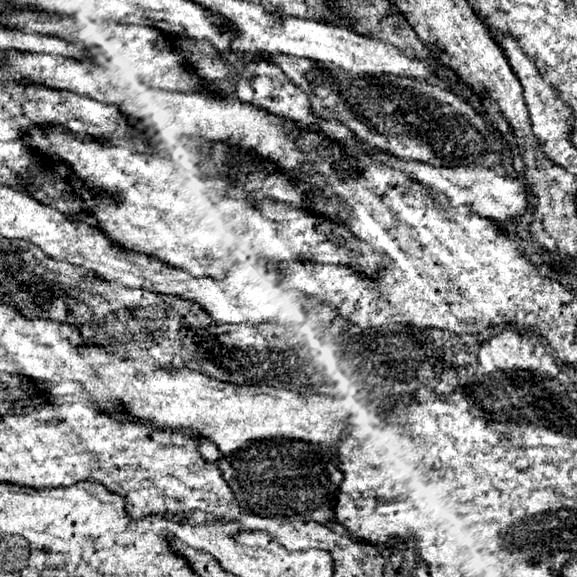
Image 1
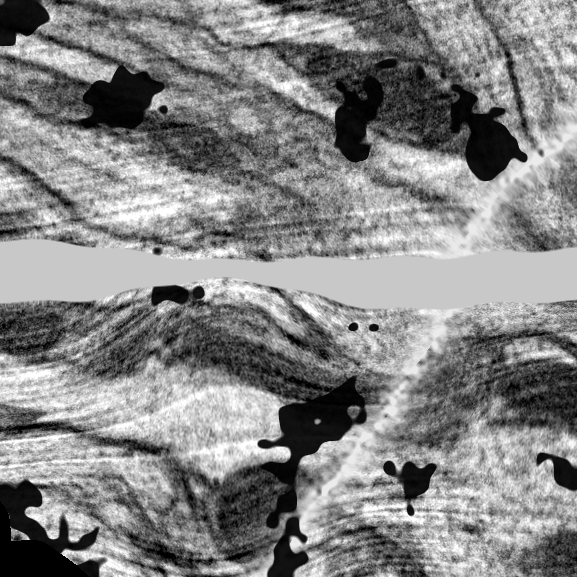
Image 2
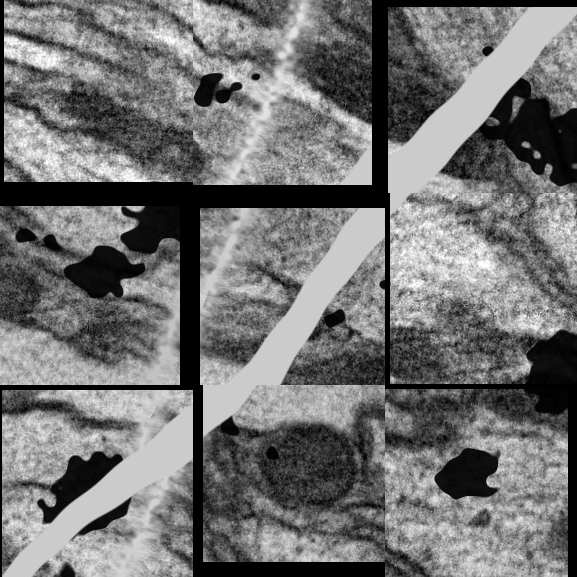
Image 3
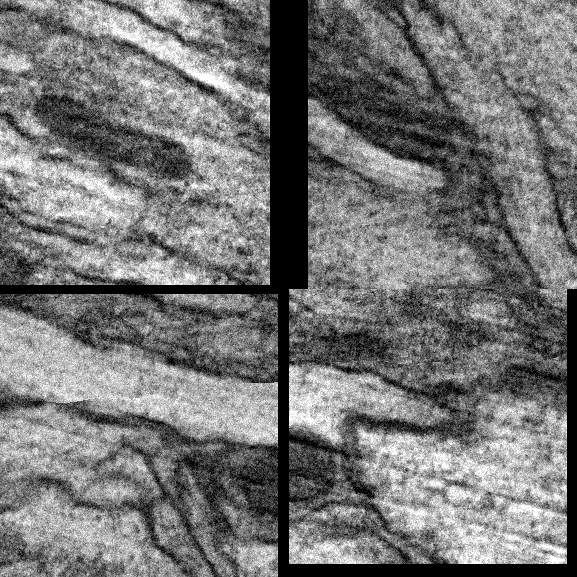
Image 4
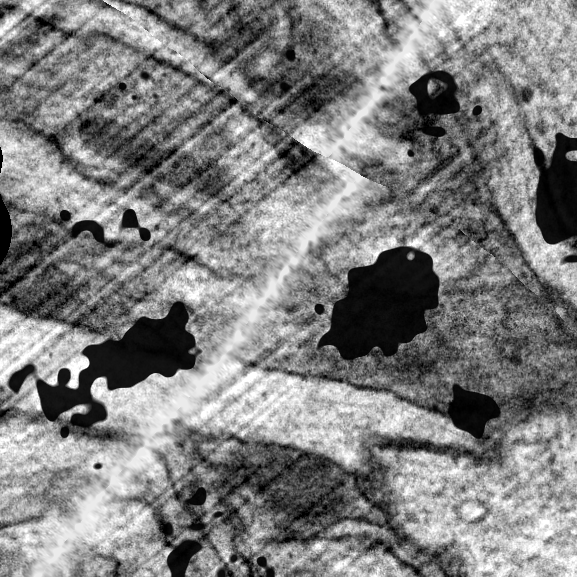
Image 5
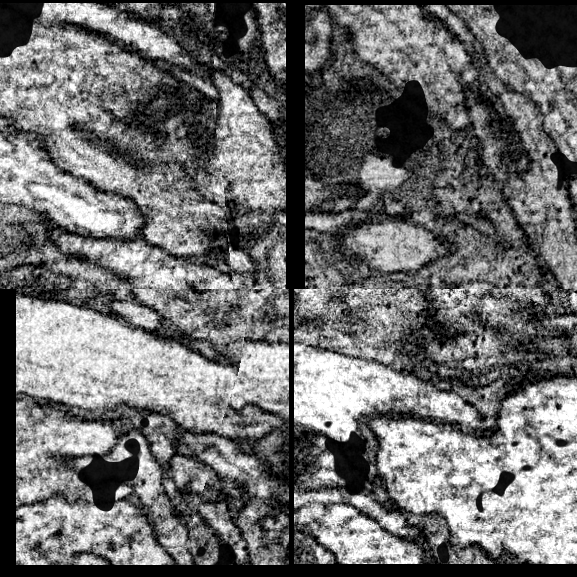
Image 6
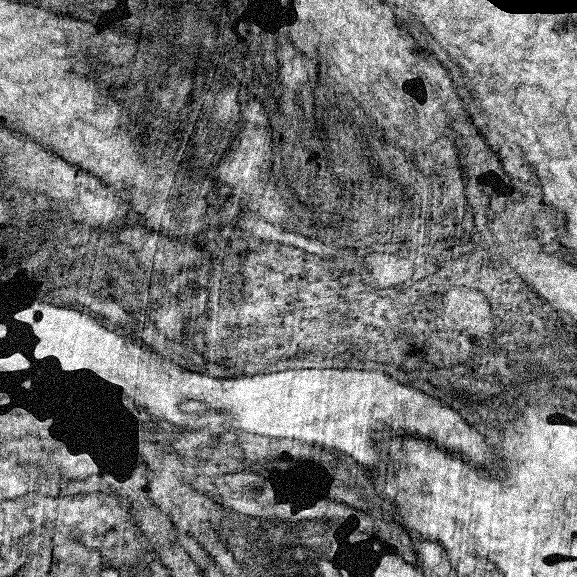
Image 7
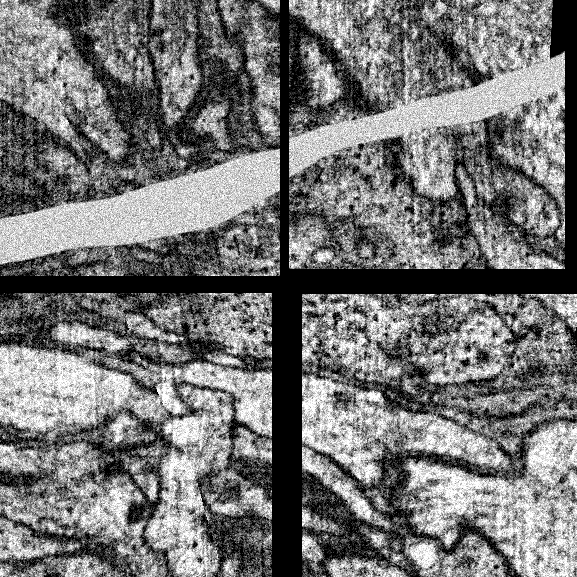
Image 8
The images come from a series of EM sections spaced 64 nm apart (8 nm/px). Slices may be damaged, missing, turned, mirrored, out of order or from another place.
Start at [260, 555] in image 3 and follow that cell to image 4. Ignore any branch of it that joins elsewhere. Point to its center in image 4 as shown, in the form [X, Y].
[309, 559]

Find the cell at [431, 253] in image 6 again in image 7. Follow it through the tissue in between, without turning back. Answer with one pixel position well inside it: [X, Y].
[391, 270]

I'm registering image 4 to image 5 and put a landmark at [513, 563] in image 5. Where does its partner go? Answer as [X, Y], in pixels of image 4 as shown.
[499, 546]

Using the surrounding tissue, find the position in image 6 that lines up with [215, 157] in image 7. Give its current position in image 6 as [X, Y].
[205, 179]

